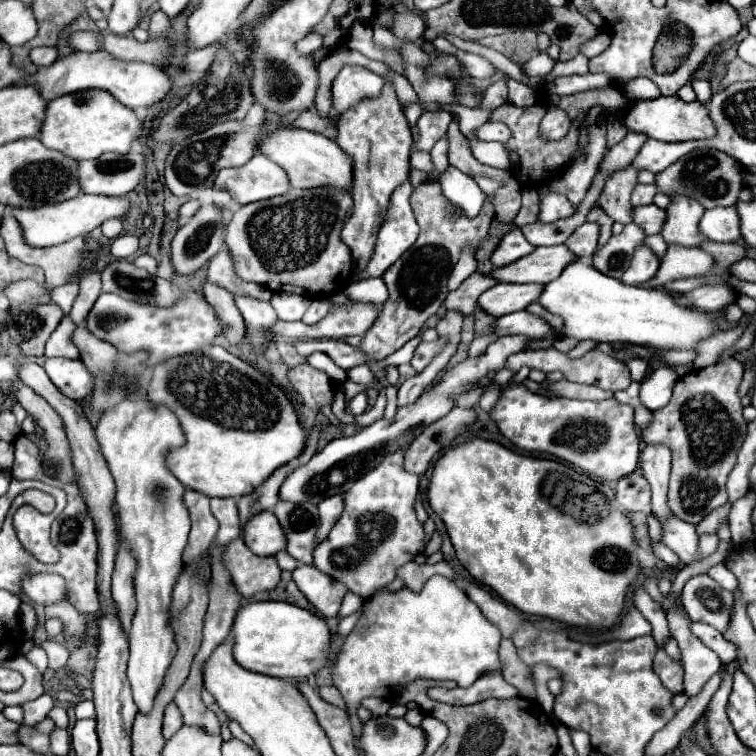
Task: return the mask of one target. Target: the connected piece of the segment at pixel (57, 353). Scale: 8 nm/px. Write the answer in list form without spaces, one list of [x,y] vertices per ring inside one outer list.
[[[67,317],[59,323],[59,327],[53,331],[53,335],[47,341],[45,347],[45,357],[63,357],[63,359],[77,359],[75,353],[75,345],[71,343],[71,333],[73,333],[75,325],[73,321],[69,321]]]

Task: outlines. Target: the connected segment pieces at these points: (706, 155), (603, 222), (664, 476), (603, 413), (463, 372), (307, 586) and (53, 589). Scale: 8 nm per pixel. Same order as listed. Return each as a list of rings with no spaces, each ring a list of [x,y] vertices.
[[[695,149],[689,155],[683,155],[673,165],[669,165],[667,171],[655,175],[655,185],[659,193],[697,199],[705,209],[735,205],[737,193],[745,187],[739,171],[733,167],[733,159],[717,149]]]
[[[595,204],[587,216],[588,222],[596,222],[601,227],[598,246],[604,246],[612,235],[612,225],[614,221],[603,211],[603,209]]]
[[[647,445],[641,451],[641,469],[643,477],[649,481],[653,491],[651,501],[651,513],[665,521],[673,517],[667,505],[667,483],[669,483],[669,471],[671,471],[671,451],[663,445]]]
[[[515,385],[497,401],[491,419],[519,449],[549,453],[599,479],[617,481],[635,471],[639,461],[639,433],[633,423],[633,407],[615,399],[577,401],[567,397],[543,397]]]
[[[525,335],[499,337],[495,343],[489,345],[489,349],[481,357],[475,357],[475,359],[469,357],[463,363],[449,369],[443,375],[443,379],[437,385],[433,385],[431,389],[427,389],[413,405],[397,409],[397,415],[395,415],[393,421],[379,419],[373,425],[363,427],[357,435],[333,439],[331,443],[327,443],[327,447],[323,447],[319,453],[315,453],[307,465],[299,465],[287,475],[285,483],[279,489],[279,499],[281,501],[291,501],[291,503],[309,501],[309,503],[317,505],[323,499],[327,499],[327,495],[339,495],[339,493],[349,491],[349,487],[355,483],[355,479],[369,473],[383,459],[383,455],[389,455],[389,453],[397,451],[403,445],[409,445],[413,441],[413,437],[417,437],[425,425],[433,423],[435,419],[439,419],[447,411],[451,411],[453,409],[453,401],[449,399],[451,395],[463,393],[467,385],[475,385],[489,371],[503,369],[505,359],[509,355],[513,355],[513,353],[523,351],[529,341],[531,339],[525,337]]]
[[[299,565],[293,571],[293,581],[321,617],[337,617],[343,595],[347,593],[345,585],[335,583],[313,565]]]
[[[45,573],[23,575],[21,589],[31,601],[41,603],[41,605],[67,599],[65,581],[59,575],[45,575]]]

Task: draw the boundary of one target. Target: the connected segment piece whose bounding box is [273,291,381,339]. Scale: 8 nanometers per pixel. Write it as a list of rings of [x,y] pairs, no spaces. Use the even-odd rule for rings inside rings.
[[[339,291],[337,295],[331,295],[329,301],[331,301],[331,311],[319,323],[305,325],[303,321],[295,321],[295,323],[277,321],[273,325],[273,333],[289,337],[289,339],[325,339],[325,337],[341,339],[341,337],[347,337],[347,335],[365,335],[369,331],[369,327],[377,321],[377,315],[381,313],[381,305],[379,303],[353,301],[343,291]]]

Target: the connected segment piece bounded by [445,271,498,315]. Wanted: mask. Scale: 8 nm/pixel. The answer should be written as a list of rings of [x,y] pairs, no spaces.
[[[475,271],[457,287],[457,291],[451,291],[445,299],[447,309],[459,309],[465,315],[471,315],[477,307],[477,299],[483,291],[493,287],[498,282],[490,276],[483,275],[481,271]]]

